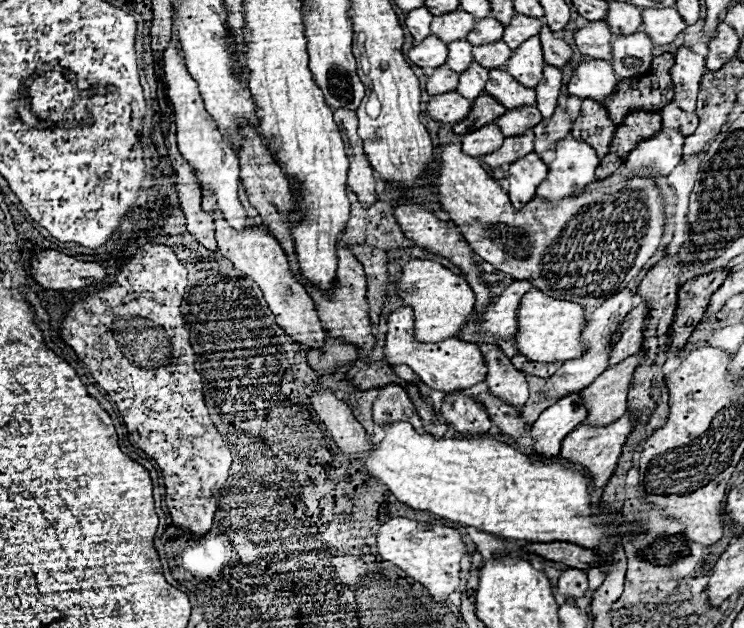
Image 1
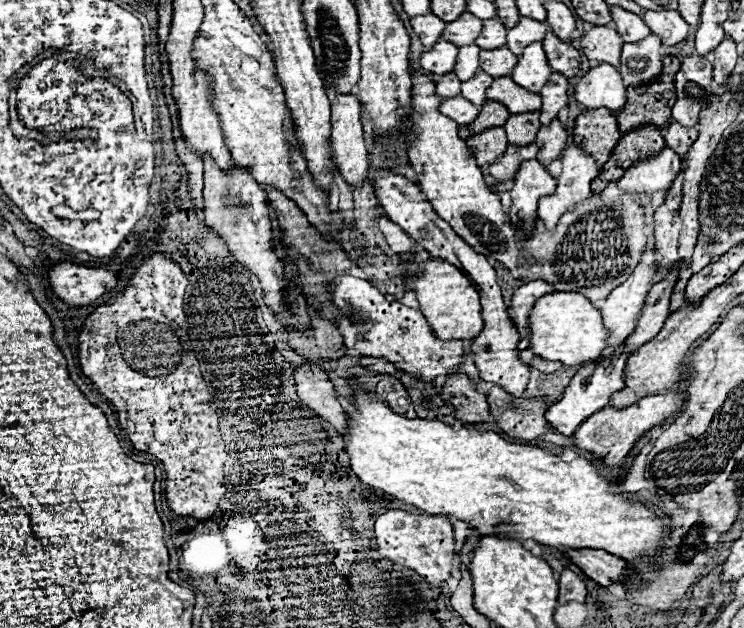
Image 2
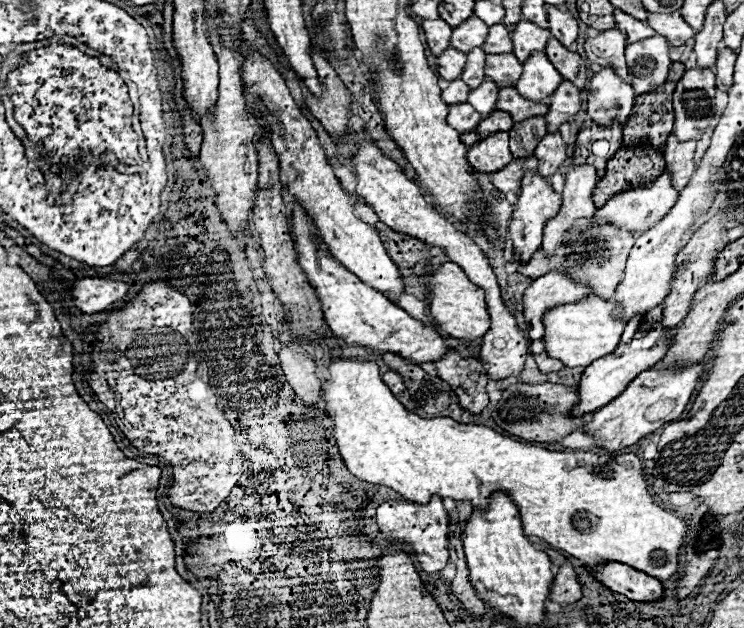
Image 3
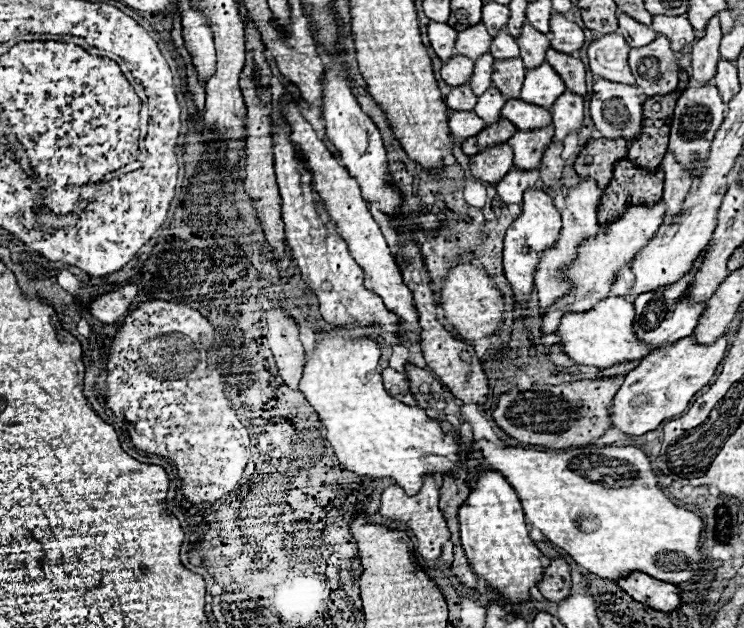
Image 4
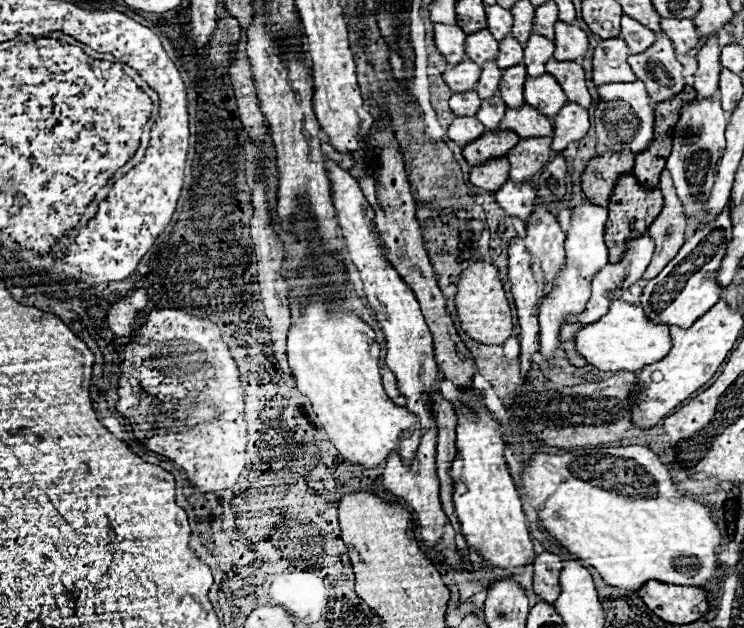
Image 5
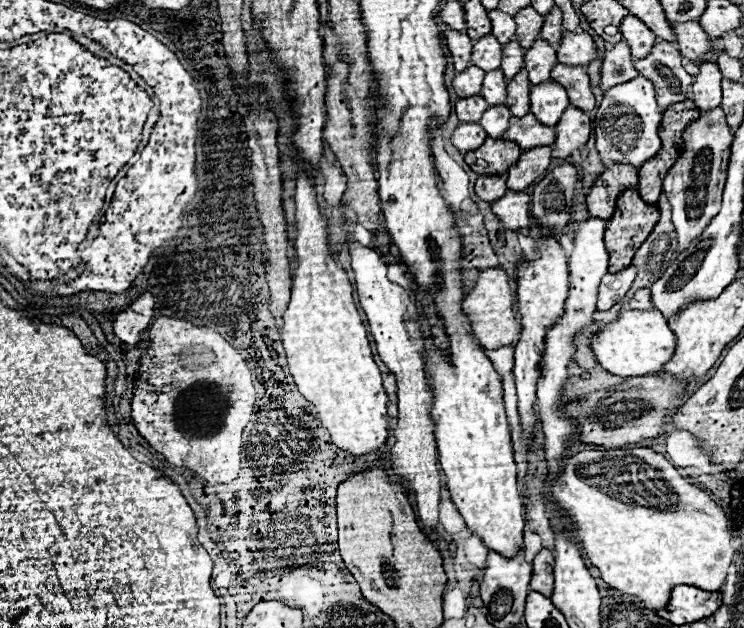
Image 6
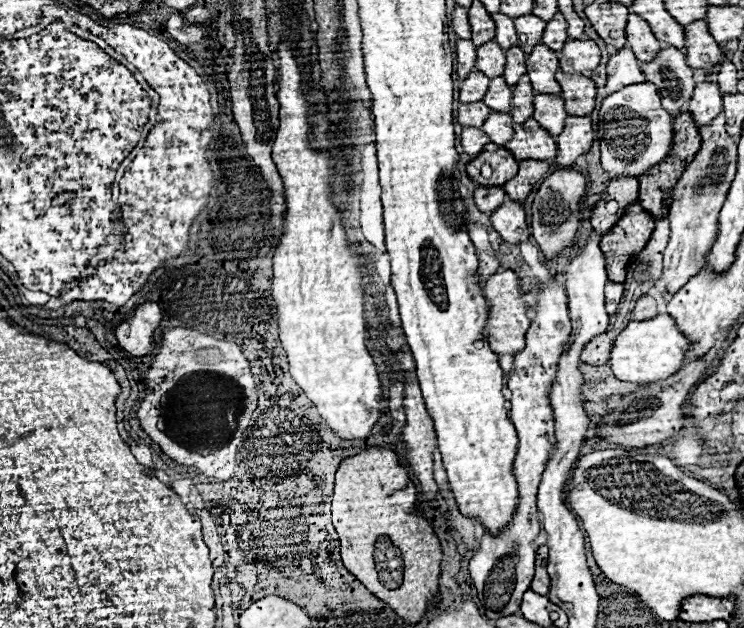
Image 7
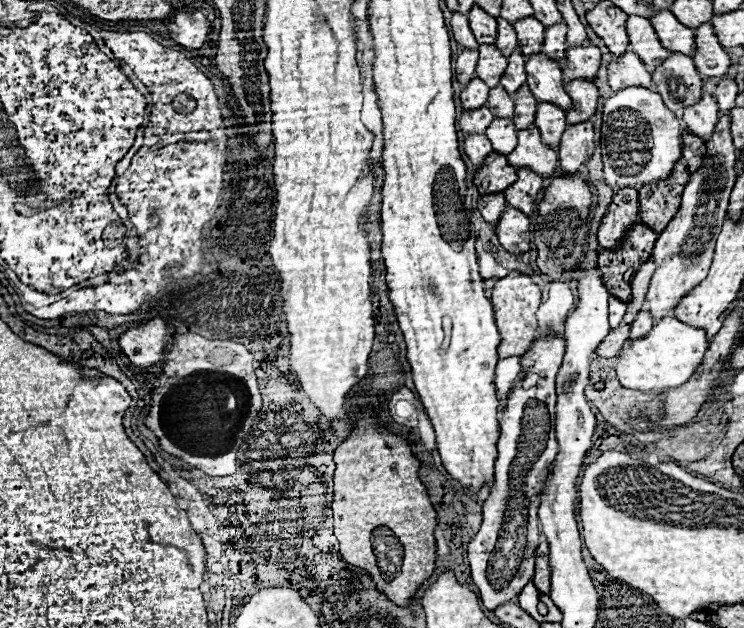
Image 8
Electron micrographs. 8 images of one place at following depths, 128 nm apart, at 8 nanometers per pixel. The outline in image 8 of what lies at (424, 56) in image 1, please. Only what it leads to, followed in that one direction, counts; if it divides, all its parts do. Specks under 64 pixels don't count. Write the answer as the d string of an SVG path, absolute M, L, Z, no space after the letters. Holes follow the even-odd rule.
M472 78L470 84L462 90L460 94L460 100L462 100L462 106L466 110L476 110L476 108L482 108L488 100L488 84L484 84L484 80L476 80Z

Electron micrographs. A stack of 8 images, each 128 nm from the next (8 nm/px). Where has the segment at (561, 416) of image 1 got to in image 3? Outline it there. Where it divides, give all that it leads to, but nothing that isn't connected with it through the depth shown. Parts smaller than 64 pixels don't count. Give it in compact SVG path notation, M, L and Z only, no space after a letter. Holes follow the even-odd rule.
M654 308L646 316L632 318L624 328L624 336L616 352L612 352L610 356L602 356L600 360L594 360L590 366L586 366L582 380L578 384L580 404L576 404L576 408L568 412L568 416L584 416L584 412L594 412L604 404L612 402L616 396L620 396L620 392L624 392L626 384L632 382L632 376L656 364L656 360L660 360L666 354L664 350L668 350L668 328L662 328L660 324L660 310Z

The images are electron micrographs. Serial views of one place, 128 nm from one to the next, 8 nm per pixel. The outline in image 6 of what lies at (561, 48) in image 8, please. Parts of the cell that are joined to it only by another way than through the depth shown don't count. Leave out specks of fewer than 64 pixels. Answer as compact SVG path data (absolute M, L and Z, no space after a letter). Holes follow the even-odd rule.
M552 6L552 10L544 16L544 26L540 30L540 36L544 40L548 40L550 44L558 44L560 36L562 36L562 12Z

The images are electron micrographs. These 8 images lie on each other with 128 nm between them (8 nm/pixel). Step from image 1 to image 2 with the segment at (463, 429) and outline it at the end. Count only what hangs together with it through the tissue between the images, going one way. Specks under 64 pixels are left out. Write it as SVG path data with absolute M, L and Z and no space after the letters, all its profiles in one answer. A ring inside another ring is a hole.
M454 374L446 380L442 390L442 400L454 406L454 414L464 424L482 424L488 420L486 396L476 392L466 374Z

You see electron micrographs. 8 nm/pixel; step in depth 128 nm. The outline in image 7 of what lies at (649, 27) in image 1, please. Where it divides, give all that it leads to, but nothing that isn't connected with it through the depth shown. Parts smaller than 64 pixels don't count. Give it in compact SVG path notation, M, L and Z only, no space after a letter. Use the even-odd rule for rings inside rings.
M696 20L688 26L684 26L684 36L686 36L686 60L692 68L702 68L702 70L714 70L714 66L720 62L720 46L716 40L710 36L708 26L704 20Z

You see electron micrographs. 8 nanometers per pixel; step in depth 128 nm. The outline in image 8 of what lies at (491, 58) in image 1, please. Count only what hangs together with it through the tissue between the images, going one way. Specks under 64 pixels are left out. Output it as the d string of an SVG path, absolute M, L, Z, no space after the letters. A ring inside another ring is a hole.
M528 84L520 86L520 92L514 92L514 124L518 130L528 128L534 118L536 118L536 106L538 100L532 96L532 92L528 92Z

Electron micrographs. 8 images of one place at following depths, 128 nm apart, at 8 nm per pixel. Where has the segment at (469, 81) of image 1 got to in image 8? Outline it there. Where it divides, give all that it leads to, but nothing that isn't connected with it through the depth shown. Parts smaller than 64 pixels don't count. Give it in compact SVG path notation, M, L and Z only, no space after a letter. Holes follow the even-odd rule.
M494 118L486 130L486 136L494 146L494 152L500 152L504 156L510 154L512 148L516 148L516 134L518 134L518 130L514 128L512 120L496 120Z

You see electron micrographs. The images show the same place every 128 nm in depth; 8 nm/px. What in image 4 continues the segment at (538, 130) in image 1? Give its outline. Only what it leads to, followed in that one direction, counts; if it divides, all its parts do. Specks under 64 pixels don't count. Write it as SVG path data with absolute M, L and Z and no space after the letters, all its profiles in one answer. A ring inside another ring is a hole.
M552 142L544 150L544 156L542 156L542 162L540 162L540 168L538 168L544 186L552 186L562 178L564 160L560 158L560 152L562 152L562 144L556 144L556 142Z

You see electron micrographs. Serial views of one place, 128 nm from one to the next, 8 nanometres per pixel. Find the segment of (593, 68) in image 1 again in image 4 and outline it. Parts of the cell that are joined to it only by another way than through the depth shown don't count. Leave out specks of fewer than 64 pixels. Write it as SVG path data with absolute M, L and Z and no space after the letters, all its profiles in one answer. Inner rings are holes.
M600 78L600 80L596 80L594 90L592 90L590 116L592 116L596 128L602 132L604 138L618 138L618 136L622 136L622 138L626 138L630 142L640 132L644 100L646 100L646 96L640 92L640 88Z

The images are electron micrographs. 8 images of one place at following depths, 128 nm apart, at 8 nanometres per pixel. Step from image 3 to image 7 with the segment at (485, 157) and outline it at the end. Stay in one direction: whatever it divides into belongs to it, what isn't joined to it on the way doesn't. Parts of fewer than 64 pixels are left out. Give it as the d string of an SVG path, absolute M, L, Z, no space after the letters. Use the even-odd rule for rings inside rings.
M476 188L474 190L474 200L478 204L478 208L486 214L492 214L498 206L502 206L502 202L506 200L506 192L504 188Z

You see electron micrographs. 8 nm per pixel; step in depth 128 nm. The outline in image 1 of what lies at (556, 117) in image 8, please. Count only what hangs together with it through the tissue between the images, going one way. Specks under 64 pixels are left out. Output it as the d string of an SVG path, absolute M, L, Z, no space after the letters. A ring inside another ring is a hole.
M532 36L532 40L520 44L520 48L512 52L506 64L506 72L528 88L534 88L540 82L542 68L544 68L544 58L538 36Z

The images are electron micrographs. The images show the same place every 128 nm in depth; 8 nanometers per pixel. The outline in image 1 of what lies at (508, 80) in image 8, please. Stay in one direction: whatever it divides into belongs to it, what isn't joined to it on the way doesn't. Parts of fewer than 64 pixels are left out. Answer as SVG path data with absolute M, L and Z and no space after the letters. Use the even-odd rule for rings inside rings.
M484 18L474 24L474 28L472 28L472 32L468 32L466 40L474 46L480 46L480 44L490 44L490 42L502 40L502 34L504 34L504 24L500 24L498 20L492 20L492 18Z

